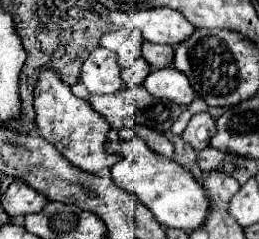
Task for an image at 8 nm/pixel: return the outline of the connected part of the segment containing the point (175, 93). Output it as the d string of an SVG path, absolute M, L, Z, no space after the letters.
M175 67L151 71L145 79L145 89L157 99L169 99L173 103L179 103L181 107L187 107L195 99L195 91L189 79Z

